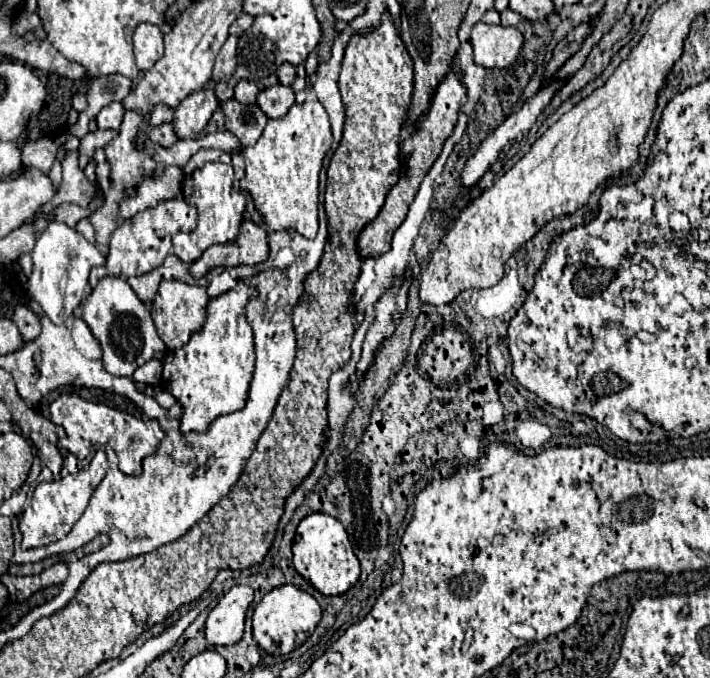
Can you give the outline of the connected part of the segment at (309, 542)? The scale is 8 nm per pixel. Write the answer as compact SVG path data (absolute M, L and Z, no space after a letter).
M312 513L300 521L292 543L292 553L294 569L324 595L342 595L360 577L360 563L352 551L344 525L326 513Z

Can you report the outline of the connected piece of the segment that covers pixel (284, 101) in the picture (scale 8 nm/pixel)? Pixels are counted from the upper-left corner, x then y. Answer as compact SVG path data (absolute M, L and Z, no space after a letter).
M274 85L258 93L258 107L264 111L266 117L272 117L272 119L284 117L292 105L294 105L292 87Z

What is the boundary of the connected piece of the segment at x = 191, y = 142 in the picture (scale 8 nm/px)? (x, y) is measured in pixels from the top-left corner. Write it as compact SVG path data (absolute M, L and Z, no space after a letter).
M192 137L192 139L180 139L180 141L176 141L170 149L158 149L156 151L156 161L164 167L164 165L180 165L180 167L184 167L186 163L188 163L188 159L198 151L200 147L198 147L198 143L196 143L196 139Z

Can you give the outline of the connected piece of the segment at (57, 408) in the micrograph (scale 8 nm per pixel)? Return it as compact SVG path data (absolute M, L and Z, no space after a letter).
M74 393L60 395L50 403L50 421L66 431L66 447L78 459L86 459L92 445L110 445L118 455L120 471L126 475L140 475L142 459L154 455L164 439L164 431L156 419L136 419L130 413L86 401Z

